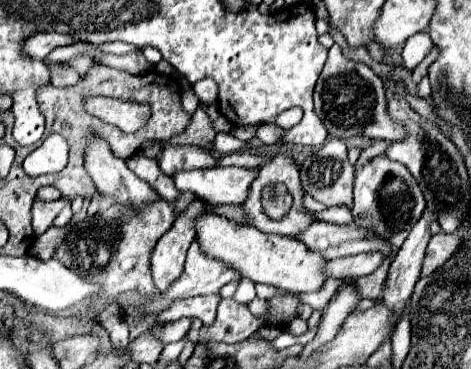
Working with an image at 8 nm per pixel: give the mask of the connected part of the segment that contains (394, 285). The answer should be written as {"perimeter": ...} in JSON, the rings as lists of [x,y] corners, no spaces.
{"perimeter":[[[426,208],[398,250],[396,258],[390,264],[390,272],[384,286],[384,302],[392,308],[404,308],[408,298],[412,296],[414,284],[420,278],[420,266],[424,258],[424,250],[430,236],[430,224],[436,220],[436,214]]]}

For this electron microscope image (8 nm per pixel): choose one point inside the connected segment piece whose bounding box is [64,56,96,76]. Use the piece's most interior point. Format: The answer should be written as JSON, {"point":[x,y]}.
{"point":[83,64]}

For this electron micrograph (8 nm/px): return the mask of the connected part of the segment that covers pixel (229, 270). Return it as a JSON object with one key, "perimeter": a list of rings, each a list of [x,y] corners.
{"perimeter":[[[198,240],[192,242],[188,256],[186,256],[186,266],[182,276],[172,284],[166,296],[156,296],[152,304],[148,304],[146,312],[148,314],[158,314],[164,308],[168,308],[174,300],[178,298],[190,298],[190,296],[204,296],[204,294],[218,294],[220,288],[228,282],[240,280],[240,272],[236,272],[230,264],[210,258],[200,250]]]}

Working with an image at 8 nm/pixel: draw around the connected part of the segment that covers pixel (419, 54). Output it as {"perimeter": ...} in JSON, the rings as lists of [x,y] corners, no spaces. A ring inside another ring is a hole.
{"perimeter":[[[419,32],[408,38],[402,50],[404,66],[418,66],[433,46],[429,34]]]}

